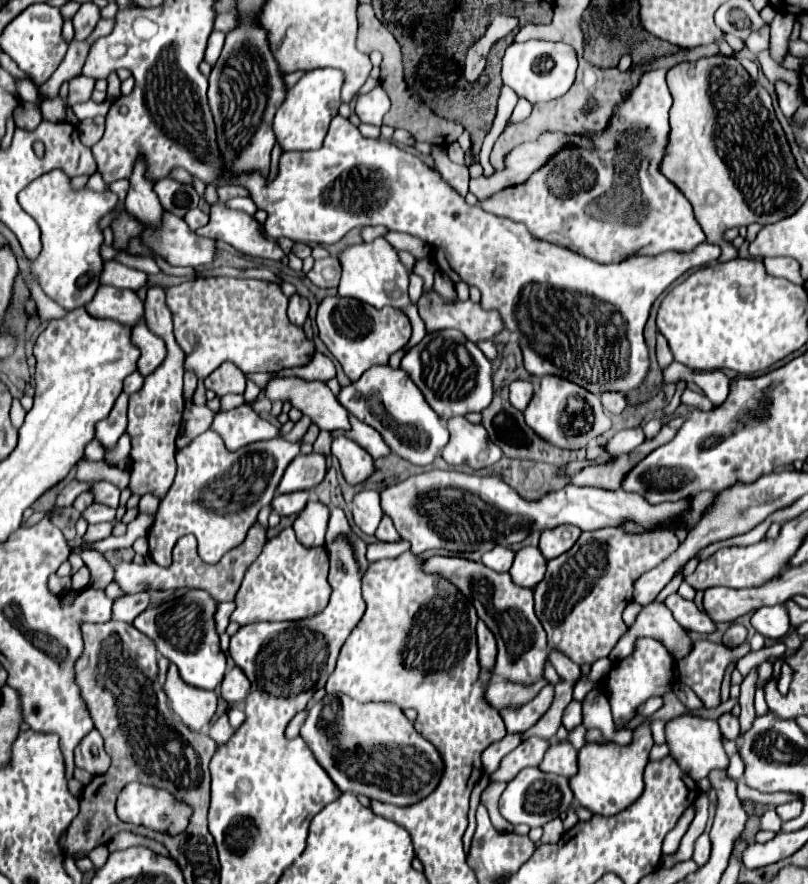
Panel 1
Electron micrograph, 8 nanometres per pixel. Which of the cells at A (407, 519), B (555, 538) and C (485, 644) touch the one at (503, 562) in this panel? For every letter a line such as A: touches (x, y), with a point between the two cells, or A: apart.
A: touches (496, 546)
B: apart
C: apart

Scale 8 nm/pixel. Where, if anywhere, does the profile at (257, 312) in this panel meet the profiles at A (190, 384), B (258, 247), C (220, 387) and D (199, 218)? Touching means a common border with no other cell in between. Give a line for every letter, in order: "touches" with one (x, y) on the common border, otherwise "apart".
A: touches (193, 373)
B: apart
C: touches (224, 362)
D: apart

